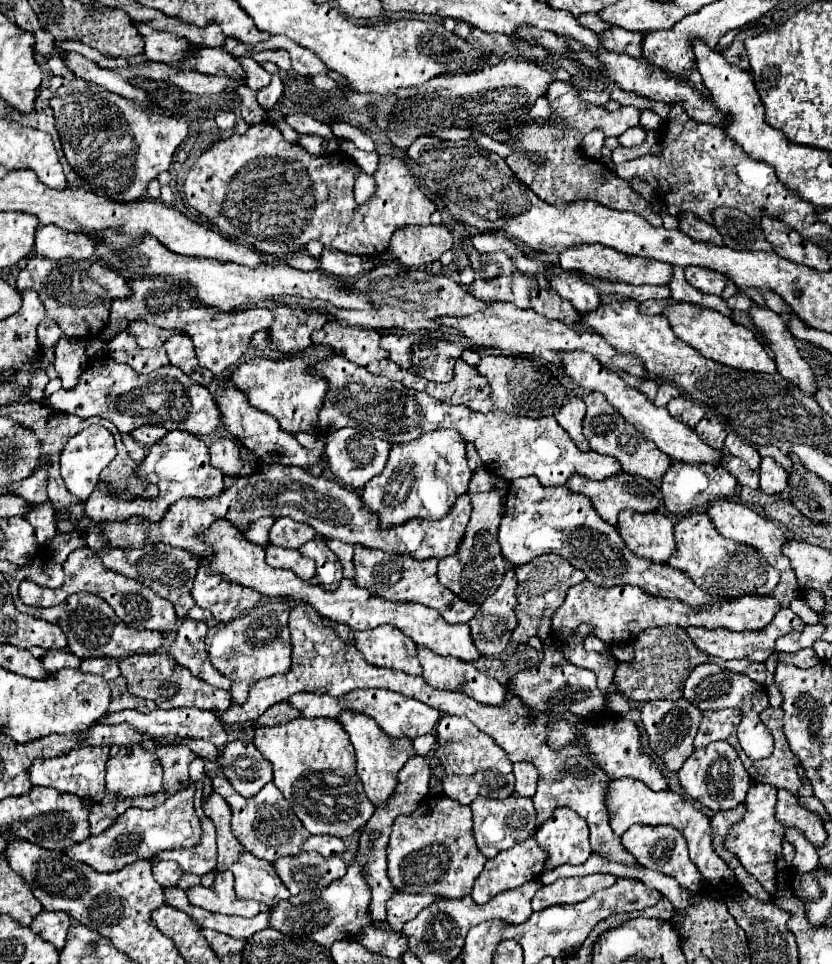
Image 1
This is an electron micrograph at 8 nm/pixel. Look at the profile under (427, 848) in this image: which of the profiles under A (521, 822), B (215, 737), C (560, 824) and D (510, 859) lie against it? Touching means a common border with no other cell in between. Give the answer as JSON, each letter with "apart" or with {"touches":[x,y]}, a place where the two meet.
{"A":{"touches":[474,835]},"B":"apart","C":"apart","D":{"touches":[477,876]}}

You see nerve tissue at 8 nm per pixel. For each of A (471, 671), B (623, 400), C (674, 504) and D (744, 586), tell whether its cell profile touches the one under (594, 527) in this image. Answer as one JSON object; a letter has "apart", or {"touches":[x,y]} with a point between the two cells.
{"A":"apart","B":"apart","C":"apart","D":{"touches":[691,579]}}

